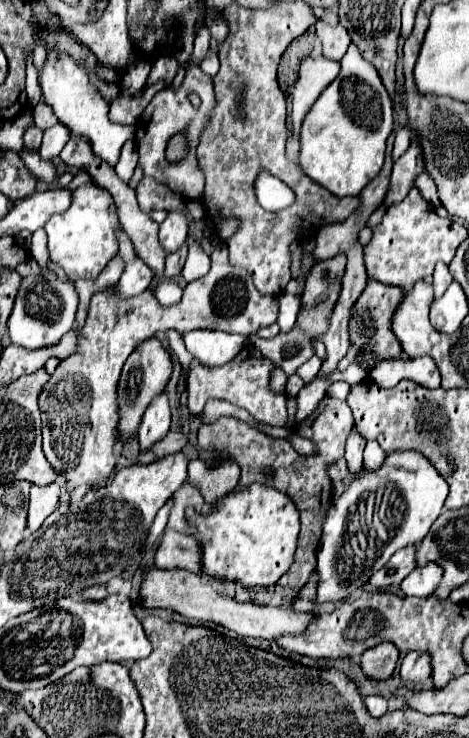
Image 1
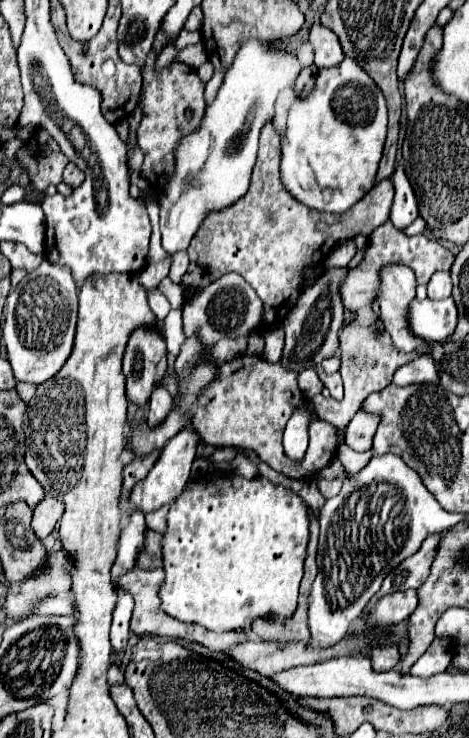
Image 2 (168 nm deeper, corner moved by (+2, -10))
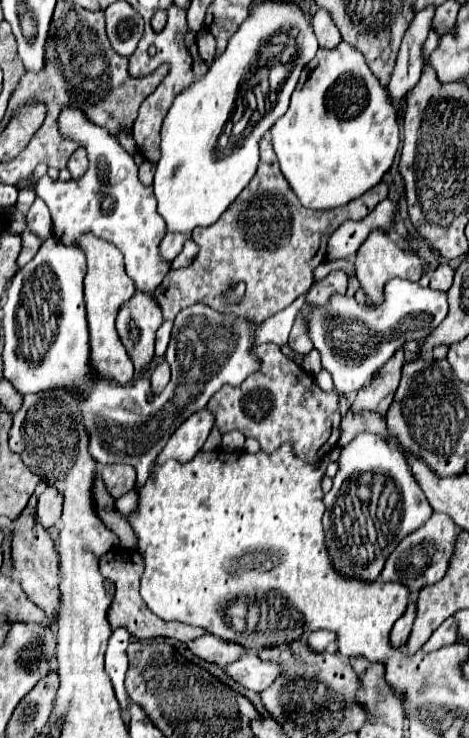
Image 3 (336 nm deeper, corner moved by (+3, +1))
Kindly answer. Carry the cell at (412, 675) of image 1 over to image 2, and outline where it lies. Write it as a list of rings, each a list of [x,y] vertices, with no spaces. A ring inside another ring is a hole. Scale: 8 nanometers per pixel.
[[[435,638],[433,644],[427,648],[427,652],[413,664],[411,674],[421,676],[421,678],[429,678],[433,674],[445,672],[447,666],[451,664],[451,658],[453,658],[451,652],[453,652],[453,646],[449,644],[449,640]]]

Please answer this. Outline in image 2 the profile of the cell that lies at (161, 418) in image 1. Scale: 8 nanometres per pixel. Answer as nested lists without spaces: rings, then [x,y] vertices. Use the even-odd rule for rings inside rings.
[[[157,386],[153,390],[153,394],[151,394],[151,398],[149,398],[149,416],[147,416],[147,422],[151,426],[161,424],[161,420],[165,420],[165,416],[169,414],[171,404],[173,404],[171,394],[163,386]]]

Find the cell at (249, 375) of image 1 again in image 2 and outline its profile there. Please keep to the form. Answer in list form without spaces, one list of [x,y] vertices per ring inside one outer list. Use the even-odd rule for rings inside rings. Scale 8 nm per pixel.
[[[247,354],[237,356],[231,362],[225,362],[221,366],[219,378],[215,382],[211,382],[209,388],[201,394],[201,398],[197,402],[195,416],[193,416],[193,428],[199,432],[201,440],[205,444],[209,444],[209,446],[215,446],[215,448],[235,446],[235,448],[243,448],[243,450],[253,450],[261,458],[261,462],[269,464],[273,470],[285,474],[287,478],[293,478],[293,480],[311,478],[317,472],[321,472],[321,468],[325,468],[325,464],[329,464],[335,458],[335,452],[337,452],[337,428],[333,424],[325,422],[325,420],[313,418],[309,422],[309,448],[307,448],[303,460],[295,462],[295,460],[289,460],[285,456],[283,444],[281,444],[285,424],[291,418],[291,414],[305,402],[303,392],[299,390],[299,386],[295,390],[295,380],[297,380],[297,372],[293,372],[289,368],[283,368],[281,364],[271,364],[263,356],[247,356]]]

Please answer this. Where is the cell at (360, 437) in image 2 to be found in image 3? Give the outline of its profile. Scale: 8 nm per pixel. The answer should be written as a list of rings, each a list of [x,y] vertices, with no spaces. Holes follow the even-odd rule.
[[[398,349],[392,355],[392,359],[378,371],[378,377],[370,385],[364,385],[364,389],[358,391],[356,401],[350,407],[352,413],[374,411],[380,417],[386,417],[386,411],[398,389],[402,365],[404,365],[404,351]]]

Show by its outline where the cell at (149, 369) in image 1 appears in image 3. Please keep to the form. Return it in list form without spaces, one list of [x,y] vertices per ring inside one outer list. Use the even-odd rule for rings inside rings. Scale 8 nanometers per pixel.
[[[140,291],[126,301],[118,313],[116,329],[134,363],[136,375],[142,375],[154,359],[154,335],[162,321],[156,299]]]

